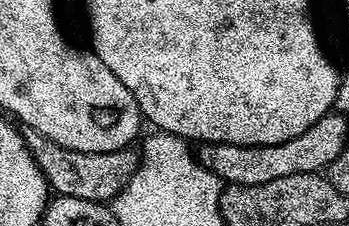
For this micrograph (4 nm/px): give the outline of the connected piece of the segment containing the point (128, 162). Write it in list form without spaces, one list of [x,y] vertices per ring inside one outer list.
[[[28,129],[24,133],[24,141],[38,163],[44,178],[48,180],[49,190],[61,197],[86,199],[101,203],[111,202],[112,198],[123,191],[128,180],[134,175],[138,164],[138,153],[135,148],[119,149],[109,153],[83,153],[58,147],[50,139],[38,135],[38,131]]]

